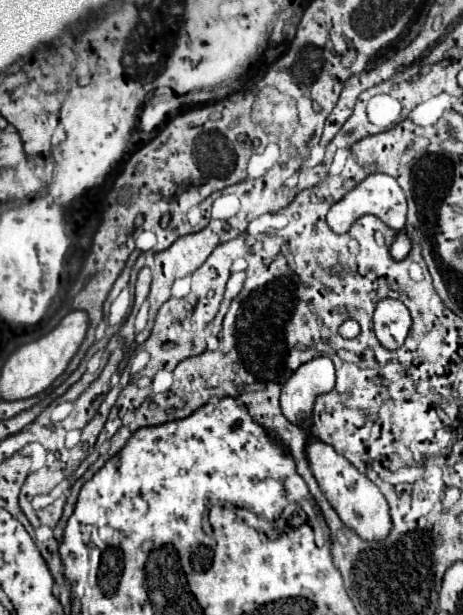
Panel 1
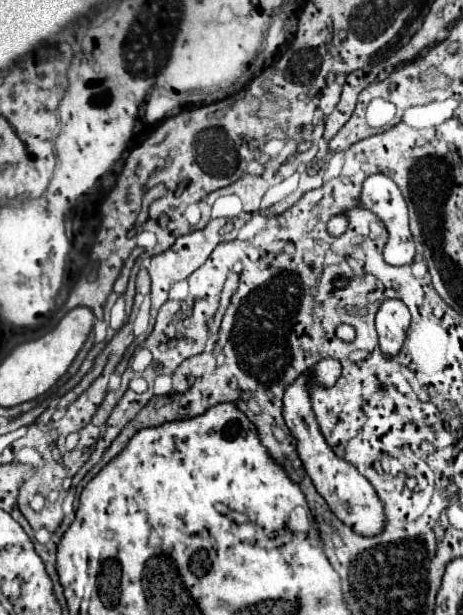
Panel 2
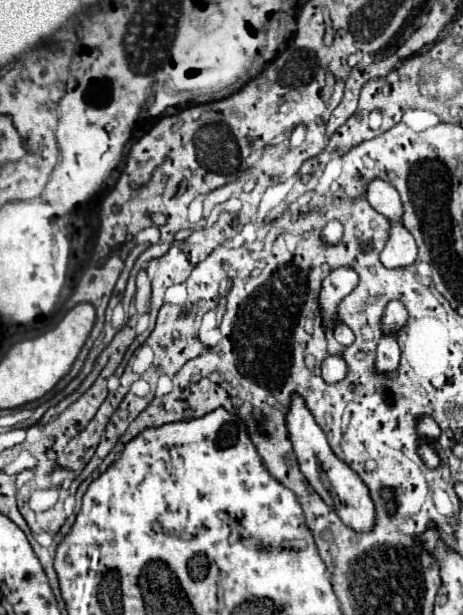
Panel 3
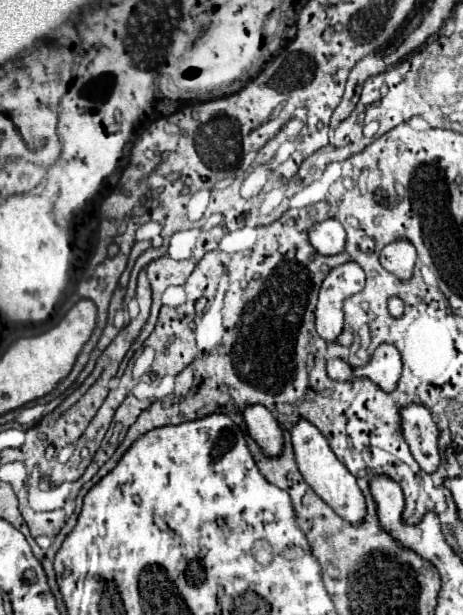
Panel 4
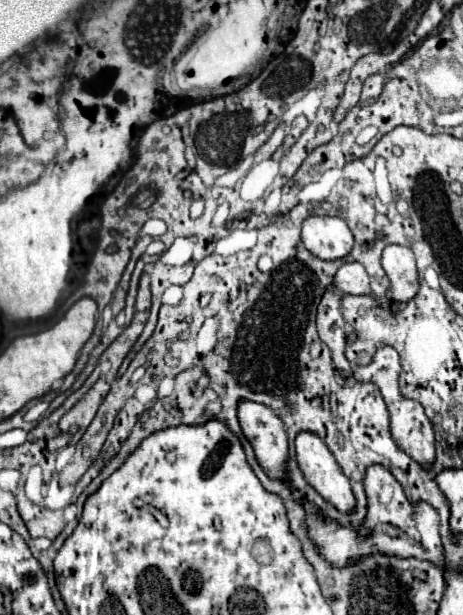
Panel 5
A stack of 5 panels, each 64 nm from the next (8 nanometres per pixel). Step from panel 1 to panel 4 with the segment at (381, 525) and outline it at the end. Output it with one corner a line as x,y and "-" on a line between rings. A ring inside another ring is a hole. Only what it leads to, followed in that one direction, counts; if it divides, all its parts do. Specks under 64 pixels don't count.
334,358
334,360
328,360
328,378
332,380
350,380
352,378
352,370
350,370
350,364
344,362
342,358
-
298,418
298,422
292,424
290,434
292,434
292,446
294,446
298,470
304,476
304,480
312,486
312,490
338,516
342,516
346,522
352,522
352,526
358,526
360,522
364,522
364,516
366,516
366,500
364,500
362,490
358,488
356,476
350,474
348,468
336,458
336,454
332,452
328,440
324,438
324,434
312,422
308,422
306,418

